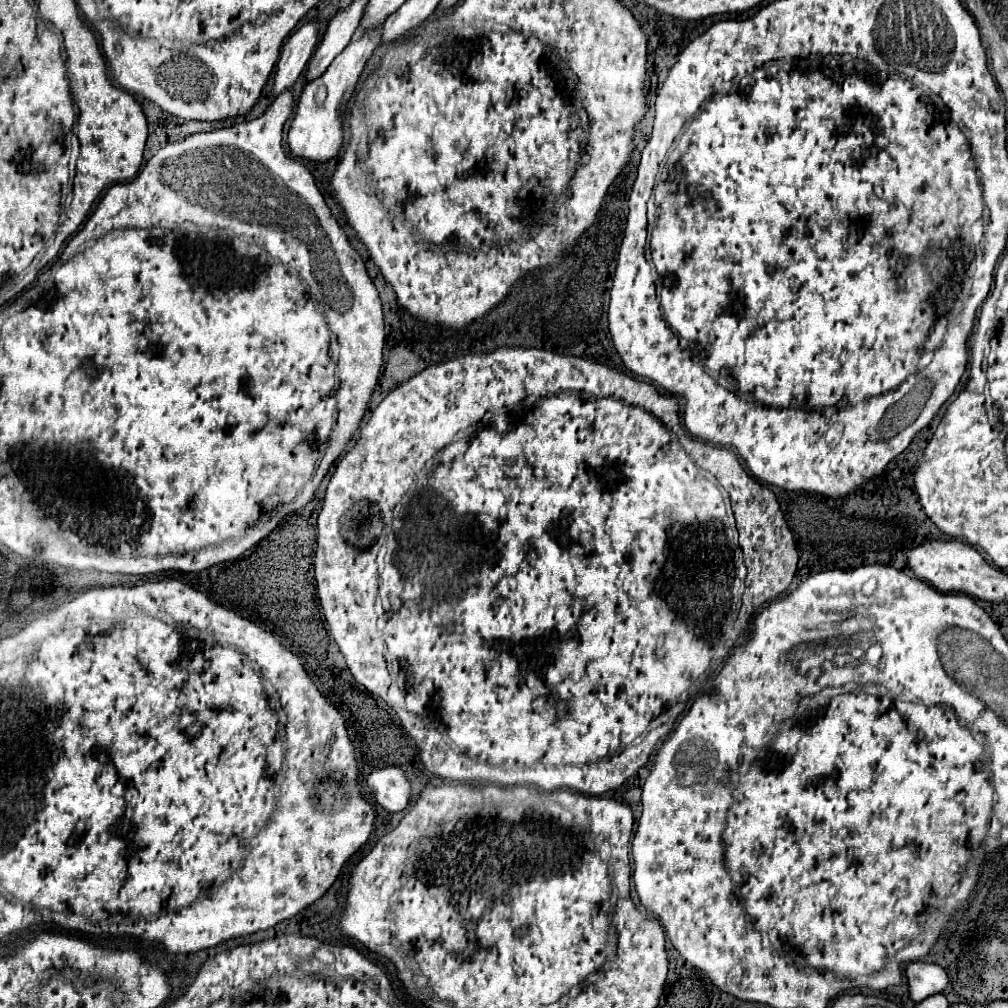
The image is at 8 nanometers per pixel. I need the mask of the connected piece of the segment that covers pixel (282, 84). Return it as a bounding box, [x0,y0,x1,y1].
[270,22,318,98]

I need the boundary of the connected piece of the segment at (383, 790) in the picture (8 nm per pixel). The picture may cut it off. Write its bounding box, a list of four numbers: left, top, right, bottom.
[366,766,410,812]

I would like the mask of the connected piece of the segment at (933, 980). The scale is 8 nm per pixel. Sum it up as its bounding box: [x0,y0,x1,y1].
[906,962,948,1002]

